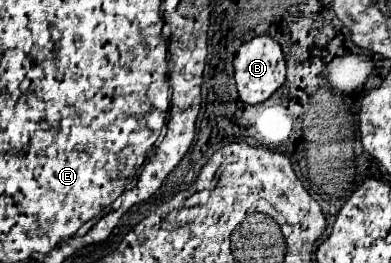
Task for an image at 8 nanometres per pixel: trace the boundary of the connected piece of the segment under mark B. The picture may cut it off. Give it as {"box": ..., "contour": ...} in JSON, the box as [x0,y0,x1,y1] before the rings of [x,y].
{"box":[234,35,286,103],"contour":[[[269,35],[254,37],[242,45],[234,59],[234,77],[238,95],[244,103],[262,103],[266,101],[286,80],[286,61],[284,53]]]}

